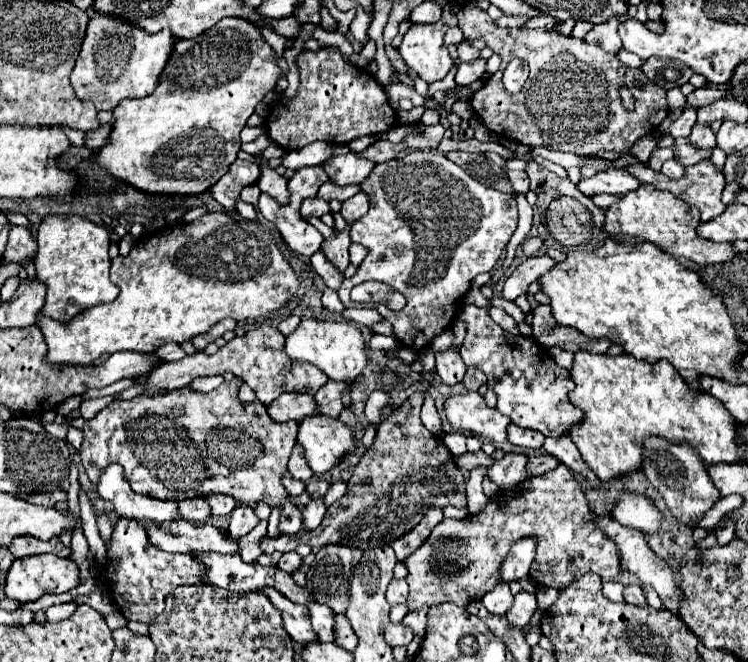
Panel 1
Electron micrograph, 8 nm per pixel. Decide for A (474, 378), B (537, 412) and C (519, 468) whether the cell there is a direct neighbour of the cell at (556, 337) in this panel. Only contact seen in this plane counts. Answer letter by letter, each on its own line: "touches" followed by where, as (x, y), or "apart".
A: apart
B: touches (538, 343)
C: apart

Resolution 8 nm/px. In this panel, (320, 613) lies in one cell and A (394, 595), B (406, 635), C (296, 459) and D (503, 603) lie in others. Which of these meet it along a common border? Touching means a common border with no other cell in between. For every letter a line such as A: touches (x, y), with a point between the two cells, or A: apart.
A: apart
B: apart
C: apart
D: apart

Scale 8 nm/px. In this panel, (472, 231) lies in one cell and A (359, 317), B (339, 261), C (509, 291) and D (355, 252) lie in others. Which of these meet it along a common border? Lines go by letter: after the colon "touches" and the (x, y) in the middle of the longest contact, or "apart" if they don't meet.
A: touches (366, 307)
B: touches (349, 233)
C: apart
D: touches (365, 247)

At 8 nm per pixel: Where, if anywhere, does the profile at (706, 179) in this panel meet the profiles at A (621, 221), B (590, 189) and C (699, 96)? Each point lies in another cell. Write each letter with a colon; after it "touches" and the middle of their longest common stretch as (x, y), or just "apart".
A: touches (676, 198)
B: touches (634, 174)
C: apart

